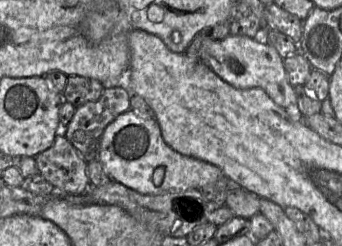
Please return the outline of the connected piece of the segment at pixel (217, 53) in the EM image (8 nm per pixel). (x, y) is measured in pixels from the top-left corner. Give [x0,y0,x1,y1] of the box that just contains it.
[199,35,303,119]

